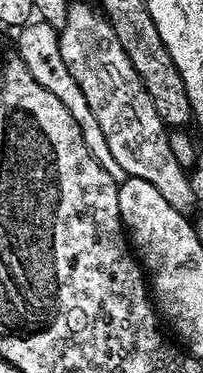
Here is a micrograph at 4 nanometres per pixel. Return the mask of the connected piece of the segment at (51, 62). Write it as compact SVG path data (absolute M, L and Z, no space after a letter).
M34 19L27 25L21 26L18 30L18 39L16 41L16 55L26 63L26 67L30 70L30 75L37 79L38 83L42 84L52 95L57 95L65 104L66 109L74 116L75 122L79 125L79 130L82 131L83 139L86 140L86 145L90 149L90 153L114 179L116 185L121 185L122 182L128 180L129 176L122 167L115 162L114 157L110 155L109 147L106 146L105 135L102 129L98 126L98 119L95 119L94 113L90 110L89 104L86 103L86 97L82 95L82 91L78 88L78 83L75 83L73 76L66 71L66 65L60 54L59 45L59 30L48 24L45 21Z

